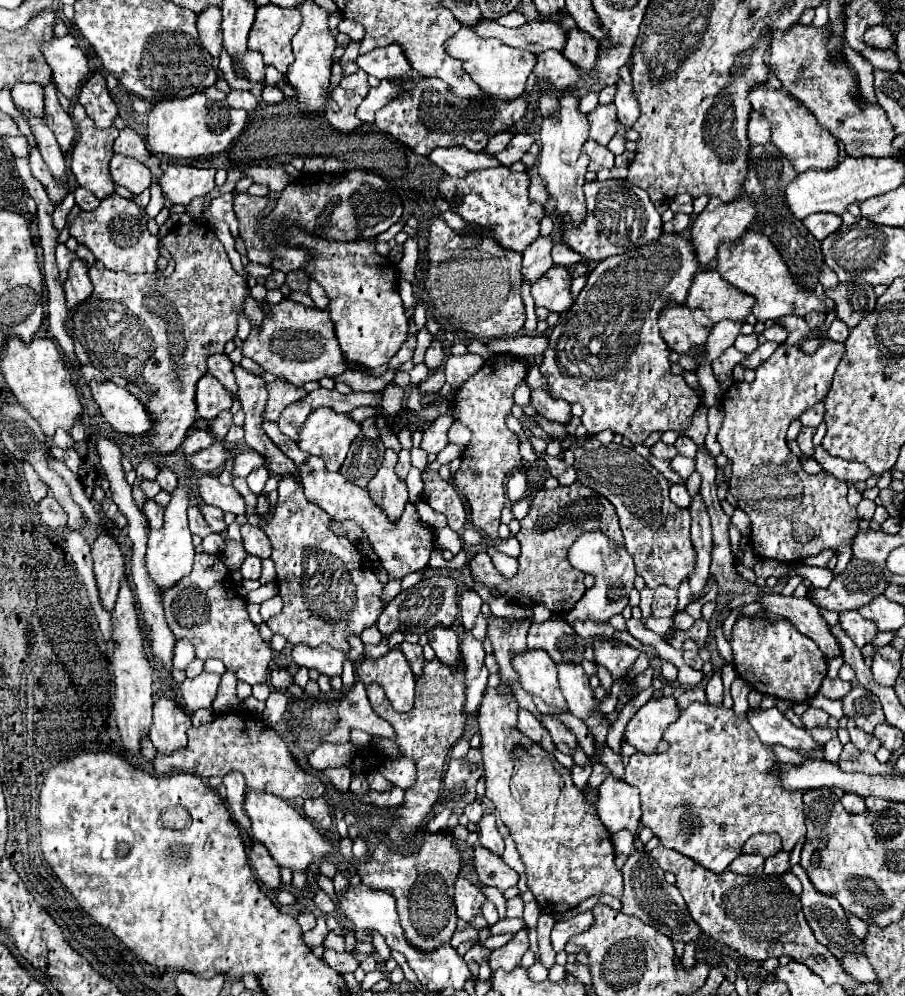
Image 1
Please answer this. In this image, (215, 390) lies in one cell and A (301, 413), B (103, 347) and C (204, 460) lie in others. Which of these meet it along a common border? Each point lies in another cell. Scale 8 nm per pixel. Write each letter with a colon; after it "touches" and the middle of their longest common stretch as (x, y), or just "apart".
A: apart
B: touches (195, 394)
C: apart

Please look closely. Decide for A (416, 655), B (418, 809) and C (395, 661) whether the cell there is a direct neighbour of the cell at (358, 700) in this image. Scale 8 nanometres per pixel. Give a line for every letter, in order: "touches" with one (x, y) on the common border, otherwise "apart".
A: apart
B: touches (378, 715)
C: touches (361, 681)

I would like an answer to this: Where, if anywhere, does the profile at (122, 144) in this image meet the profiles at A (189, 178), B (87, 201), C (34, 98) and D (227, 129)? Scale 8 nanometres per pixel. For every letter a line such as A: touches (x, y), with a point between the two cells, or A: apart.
A: touches (161, 171)
B: apart
C: apart
D: touches (149, 148)

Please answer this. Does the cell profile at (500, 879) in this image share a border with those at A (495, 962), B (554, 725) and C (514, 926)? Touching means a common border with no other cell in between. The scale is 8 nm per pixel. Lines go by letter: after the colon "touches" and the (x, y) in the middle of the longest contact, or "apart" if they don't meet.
A: apart
B: apart
C: apart

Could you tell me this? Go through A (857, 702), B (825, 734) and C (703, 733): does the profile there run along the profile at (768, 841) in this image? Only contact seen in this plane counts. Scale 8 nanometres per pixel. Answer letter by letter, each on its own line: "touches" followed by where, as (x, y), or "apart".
A: apart
B: apart
C: touches (763, 832)

